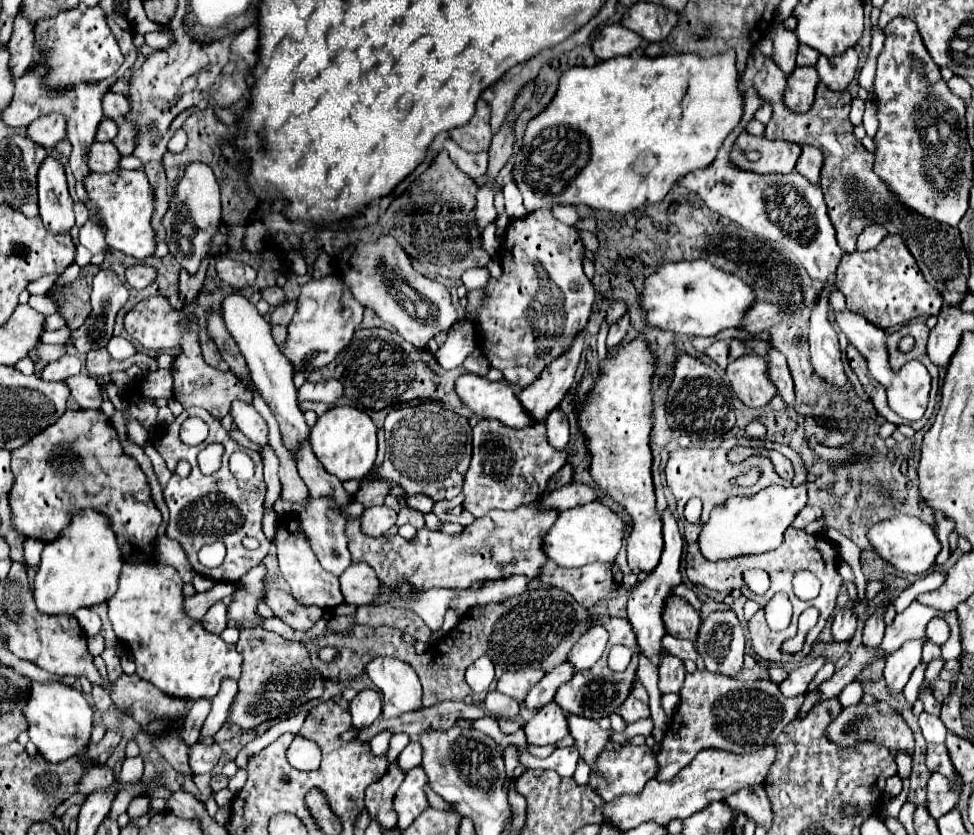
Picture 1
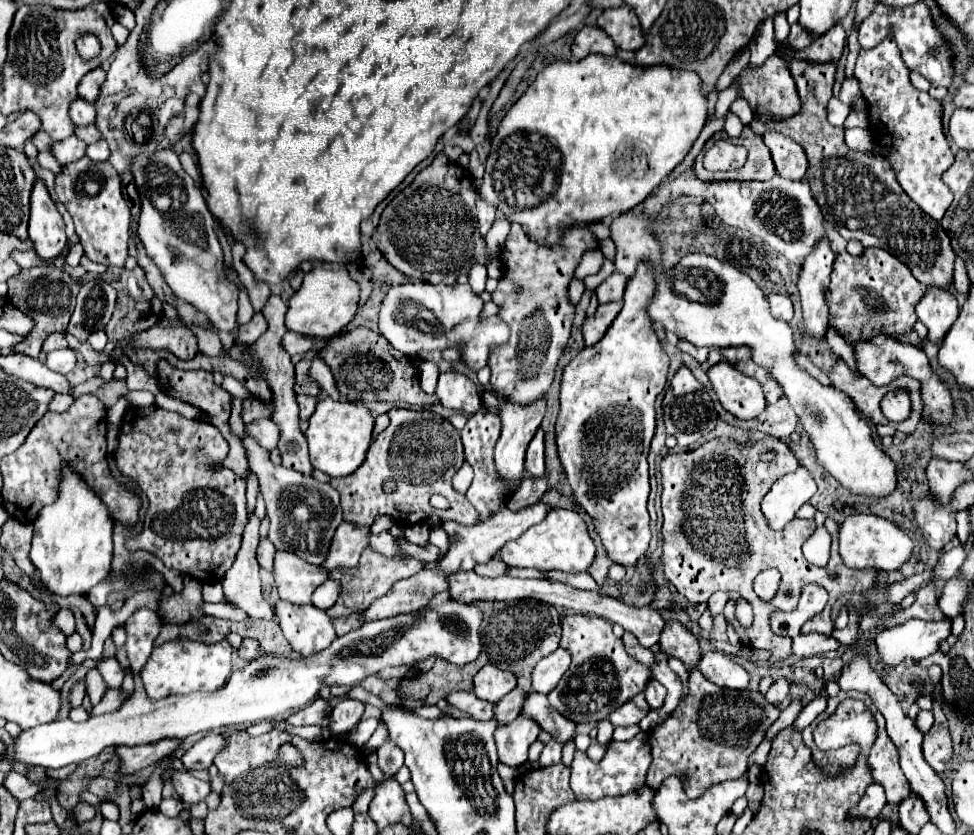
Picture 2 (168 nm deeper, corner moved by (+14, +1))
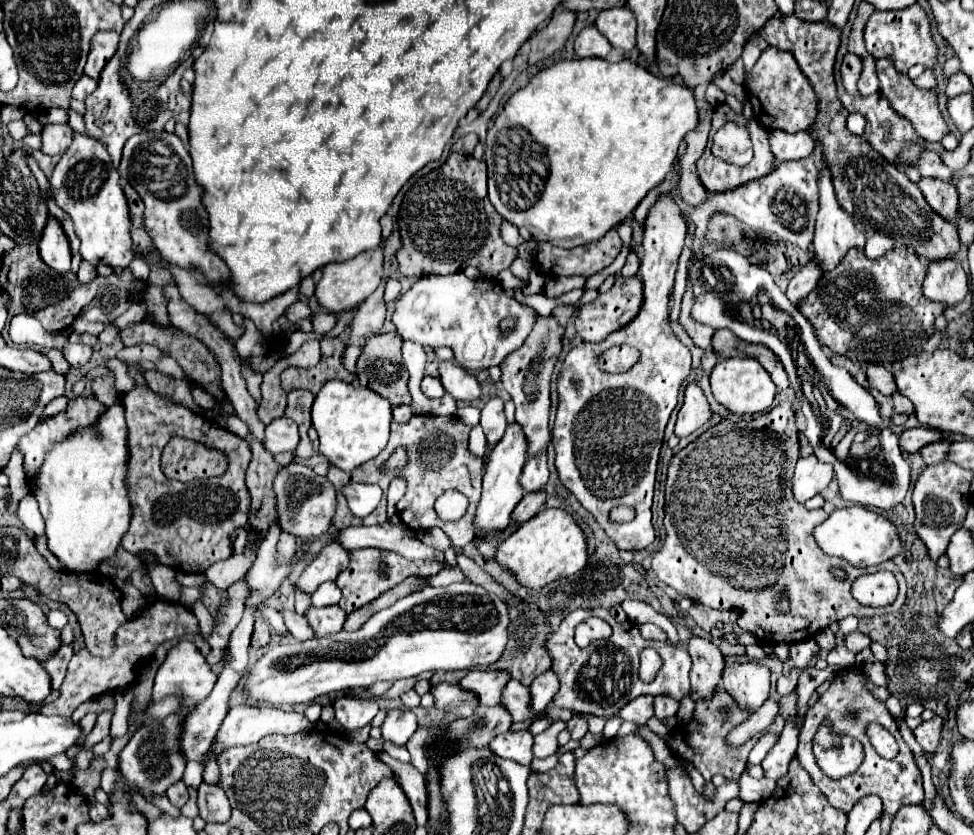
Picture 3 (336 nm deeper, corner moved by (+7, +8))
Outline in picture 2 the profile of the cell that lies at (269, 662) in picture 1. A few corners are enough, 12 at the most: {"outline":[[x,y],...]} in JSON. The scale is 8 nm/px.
{"outline":[[243,639],[239,657],[255,659],[259,655],[257,639]]}

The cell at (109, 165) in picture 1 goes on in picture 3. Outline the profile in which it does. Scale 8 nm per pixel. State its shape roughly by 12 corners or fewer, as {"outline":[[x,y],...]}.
{"outline":[[68,124],[42,130],[42,152],[64,154],[74,138]]}

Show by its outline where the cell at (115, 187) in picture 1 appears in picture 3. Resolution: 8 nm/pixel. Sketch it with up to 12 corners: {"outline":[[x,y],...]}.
{"outline":[[74,136],[50,178],[94,266],[132,258],[106,148]]}

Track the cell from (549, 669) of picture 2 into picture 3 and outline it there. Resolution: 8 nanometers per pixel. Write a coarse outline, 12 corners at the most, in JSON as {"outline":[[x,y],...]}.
{"outline":[[542,672],[530,684],[532,708],[542,712],[552,702],[560,680]]}

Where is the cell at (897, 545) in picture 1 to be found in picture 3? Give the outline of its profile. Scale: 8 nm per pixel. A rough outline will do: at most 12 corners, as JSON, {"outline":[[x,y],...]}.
{"outline":[[864,506],[836,508],[814,538],[872,568],[902,550],[898,528]]}

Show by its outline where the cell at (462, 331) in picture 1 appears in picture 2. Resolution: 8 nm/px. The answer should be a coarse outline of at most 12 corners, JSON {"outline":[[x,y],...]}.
{"outline":[[421,361],[417,367],[421,389],[435,393],[439,377],[435,361]]}

